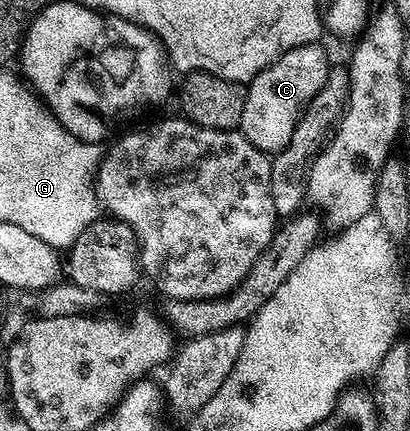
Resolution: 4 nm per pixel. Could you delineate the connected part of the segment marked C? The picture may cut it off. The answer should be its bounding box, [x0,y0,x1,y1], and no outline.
[240,42,331,155]

